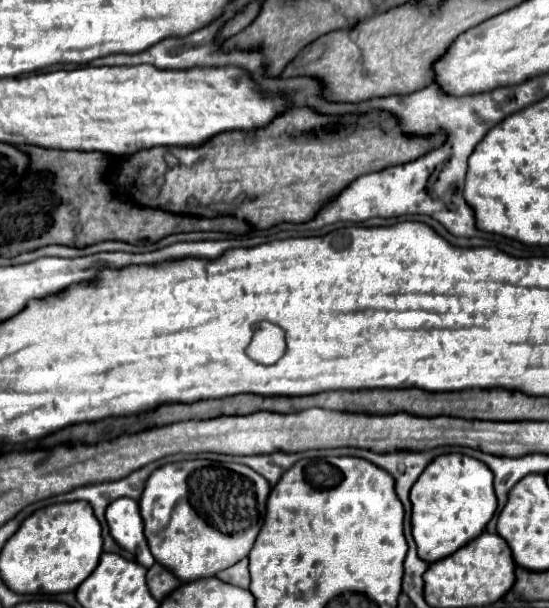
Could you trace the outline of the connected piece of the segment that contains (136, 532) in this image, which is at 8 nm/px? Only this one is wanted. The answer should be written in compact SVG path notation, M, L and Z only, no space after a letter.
M116 499L116 503L108 505L106 521L110 527L110 535L122 549L130 551L140 565L144 567L154 565L154 557L148 549L142 531L142 517L138 511L138 503L134 499Z

